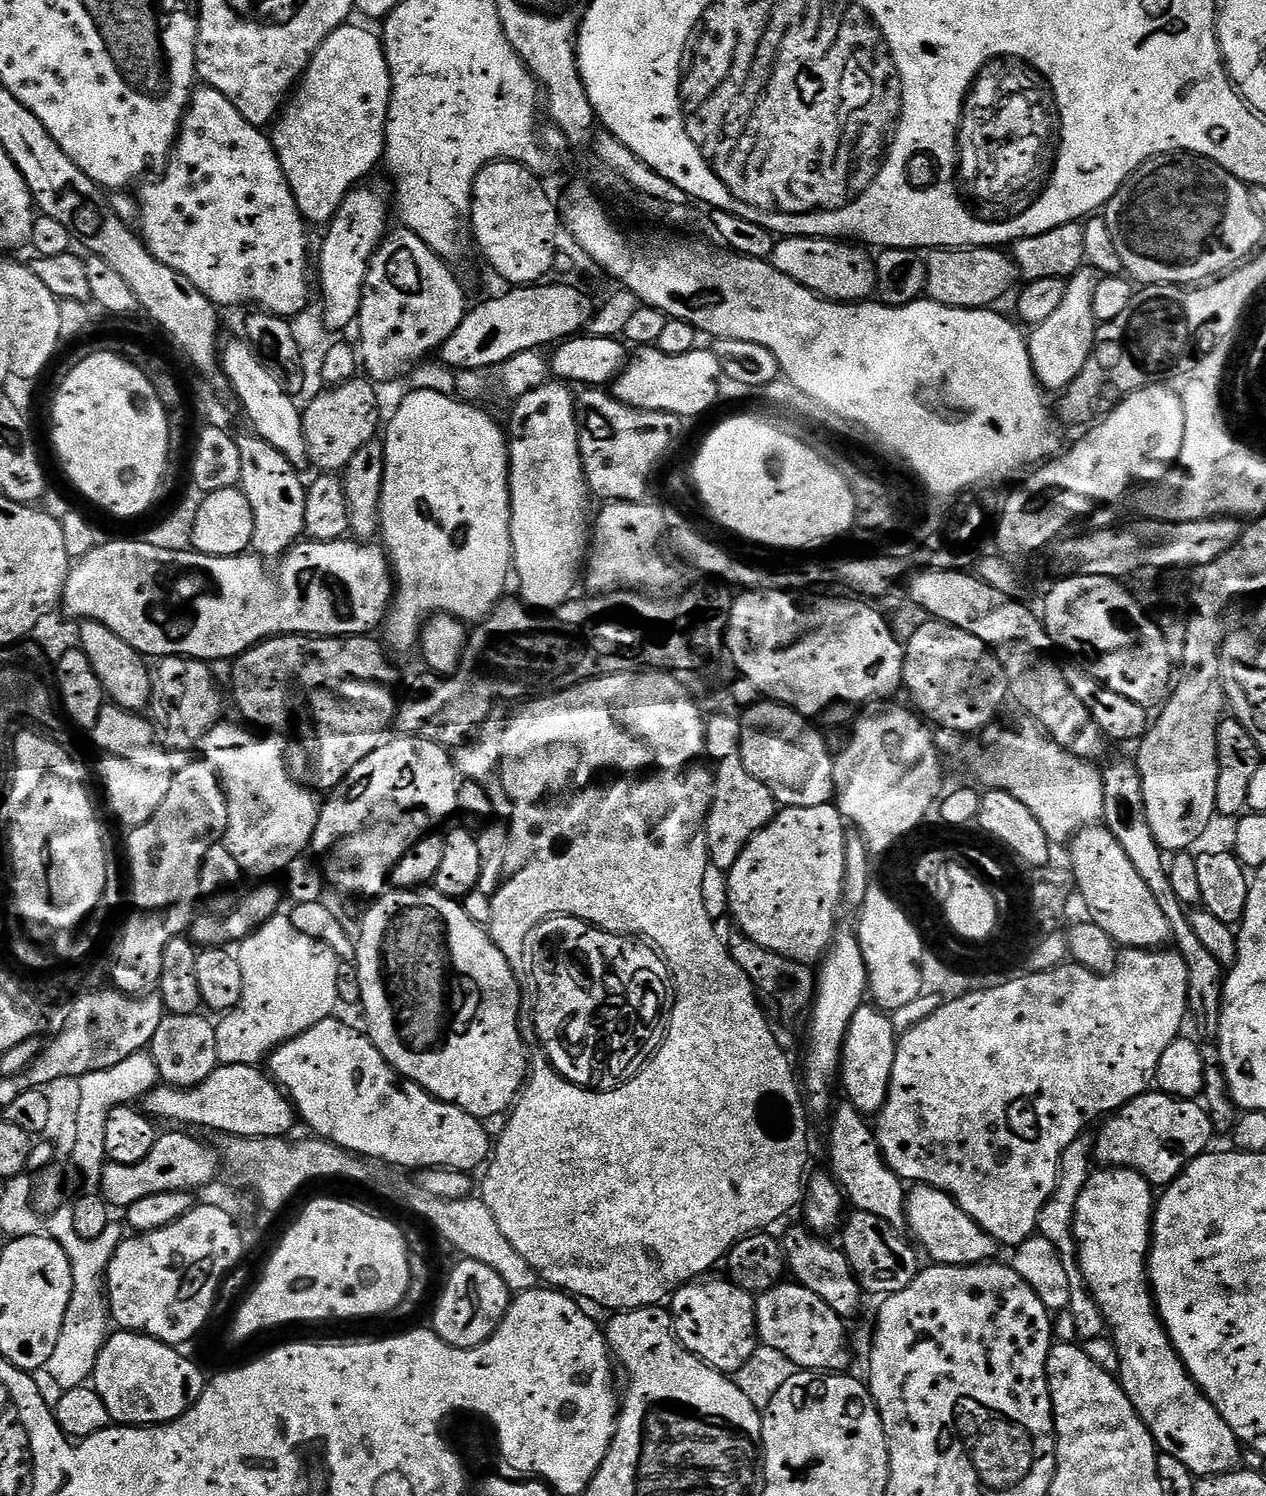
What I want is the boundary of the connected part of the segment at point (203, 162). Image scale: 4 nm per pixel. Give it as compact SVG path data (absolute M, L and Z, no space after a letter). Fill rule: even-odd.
M207 86L197 87L193 91L192 101L188 103L188 110L184 113L184 120L180 123L180 134L176 137L172 154L163 169L164 177L154 181L153 184L146 185L140 192L138 232L144 245L148 247L150 254L154 254L154 258L158 258L158 262L170 266L170 270L178 270L182 278L190 278L190 282L194 282L194 286L198 286L198 290L202 290L202 294L206 294L206 298L213 304L217 306L252 304L248 306L271 312L273 316L293 318L292 316L298 315L308 304L308 236L304 233L306 221L294 202L294 194L290 190L280 160L276 157L276 149L273 148L271 139L265 133L263 136L260 132L263 131L257 125L246 122L246 118L238 114L230 98L226 98L218 90Z

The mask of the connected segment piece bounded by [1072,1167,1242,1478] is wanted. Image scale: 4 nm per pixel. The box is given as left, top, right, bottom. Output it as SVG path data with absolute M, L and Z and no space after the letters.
M1129 1168L1093 1171L1074 1210L1076 1253L1120 1355L1120 1386L1150 1430L1157 1449L1178 1458L1197 1478L1220 1476L1239 1465L1242 1445L1192 1380L1156 1311L1148 1282L1153 1215L1154 1188L1142 1174Z

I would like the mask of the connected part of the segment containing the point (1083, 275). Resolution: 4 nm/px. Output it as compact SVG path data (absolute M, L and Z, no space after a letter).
M1085 266L1067 277L1066 294L1062 298L1058 310L1046 318L1046 322L1035 325L1027 337L1028 353L1032 359L1032 371L1036 379L1045 389L1068 387L1078 374L1082 374L1082 366L1086 366L1086 358L1090 358L1092 347L1096 341L1098 322L1094 318L1094 289L1097 288L1101 273Z

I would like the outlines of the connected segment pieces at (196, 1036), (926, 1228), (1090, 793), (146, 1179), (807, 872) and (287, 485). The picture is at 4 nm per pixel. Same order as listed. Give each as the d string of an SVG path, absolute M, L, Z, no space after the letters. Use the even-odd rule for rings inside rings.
M167 1013L159 1023L158 1031L154 1034L150 1045L150 1055L158 1066L161 1081L176 1088L192 1088L201 1084L219 1065L217 1058L217 1032L216 1024L203 1017L201 1013L194 1015L174 1015Z
M917 1184L907 1193L904 1201L904 1210L906 1213L906 1224L916 1235L915 1243L928 1251L929 1261L938 1264L953 1264L954 1266L962 1266L963 1264L983 1264L991 1261L992 1256L998 1251L998 1245L992 1236L986 1230L982 1230L978 1226L978 1222L974 1222L974 1218L970 1218L970 1214L966 1214L956 1205L956 1201L948 1197L942 1190L931 1188L928 1184Z
M1023 723L1013 732L1002 733L988 749L966 745L964 754L968 768L981 789L1005 792L1018 798L1018 802L1038 818L1038 826L1046 830L1046 838L1053 845L1067 845L1077 832L1099 825L1104 819L1097 773L1095 776L1085 761L1062 750L1062 746L1055 744L1035 724Z
M172 1130L176 1132L168 1132L157 1135L154 1142L154 1150L150 1150L150 1154L146 1154L146 1158L142 1158L142 1162L134 1162L133 1164L114 1164L105 1163L104 1170L100 1174L99 1191L102 1193L109 1205L116 1210L127 1210L134 1202L139 1202L141 1198L150 1198L150 1194L162 1194L163 1192L187 1192L189 1190L199 1190L206 1186L207 1183L215 1181L216 1164L218 1168L218 1157L211 1147L208 1148L200 1140L195 1140L192 1136L187 1136L187 1131Z
M835 803L809 808L781 807L776 817L742 850L738 862L726 874L728 908L733 922L740 927L737 928L739 935L799 964L815 965L834 939L838 928L836 915L844 904L846 846L850 839L847 831L846 821Z
M255 434L236 436L238 458L242 458L240 487L254 510L254 538L251 551L268 562L279 561L305 535L306 484L300 481L301 473L270 442Z

